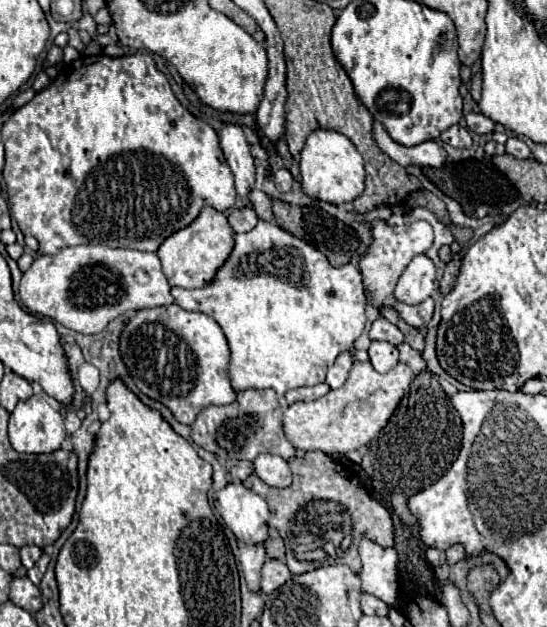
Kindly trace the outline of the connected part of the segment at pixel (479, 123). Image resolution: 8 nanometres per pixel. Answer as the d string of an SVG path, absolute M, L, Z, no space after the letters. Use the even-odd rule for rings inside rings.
M469 113L465 119L467 119L467 127L479 135L493 133L493 129L495 129L495 123L481 113Z

